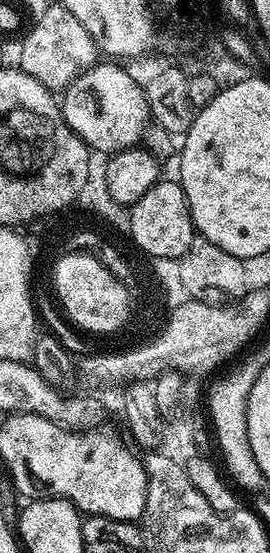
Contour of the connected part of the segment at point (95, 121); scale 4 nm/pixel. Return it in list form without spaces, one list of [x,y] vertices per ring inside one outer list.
[[[110,60],[89,66],[72,85],[66,87],[60,98],[64,120],[91,151],[98,153],[99,150],[102,156],[135,149],[141,143],[143,128],[151,121],[143,83],[137,82],[122,66],[125,65]]]

